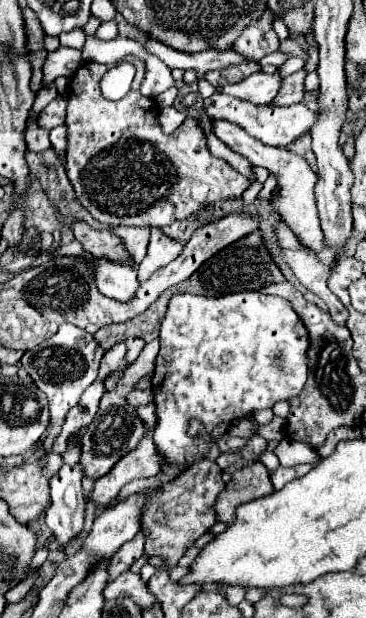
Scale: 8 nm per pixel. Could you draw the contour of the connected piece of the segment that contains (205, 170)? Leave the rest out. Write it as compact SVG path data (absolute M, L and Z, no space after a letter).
M128 55L126 61L136 65L136 77L130 93L120 101L104 99L100 93L98 83L108 65L90 61L72 77L64 165L78 201L96 221L110 227L162 227L192 215L208 203L240 197L250 185L248 179L210 153L206 133L196 119L186 117L182 127L170 135L160 131L156 103L138 93L146 75L146 63L134 55Z

